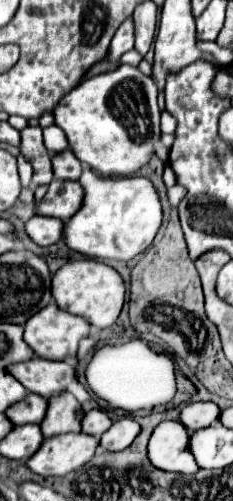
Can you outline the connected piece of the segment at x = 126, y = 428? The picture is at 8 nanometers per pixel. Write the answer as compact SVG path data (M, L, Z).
M130 416L120 418L108 428L108 432L104 432L100 436L100 448L110 450L110 452L124 450L124 448L128 448L128 444L132 444L132 440L134 440L134 436L138 436L138 432L140 432L140 426Z

